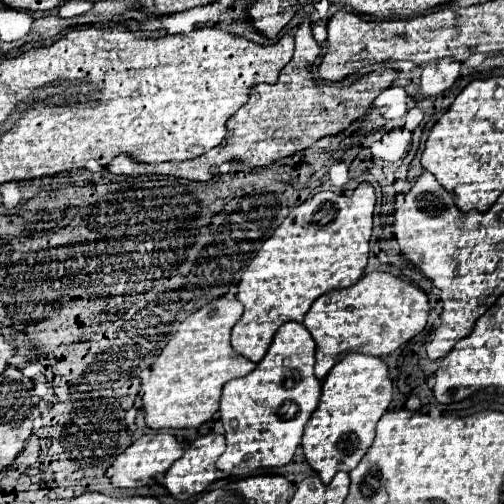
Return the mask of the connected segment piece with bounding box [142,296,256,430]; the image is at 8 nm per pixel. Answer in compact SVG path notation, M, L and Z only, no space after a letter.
M226 296L214 298L194 314L190 314L178 328L178 332L172 336L172 340L166 344L166 348L160 352L156 362L150 368L150 380L142 384L142 400L144 400L144 414L146 414L146 424L152 430L160 428L198 428L200 424L208 422L216 412L218 412L218 400L222 394L222 386L234 378L248 376L256 364L242 358L240 354L234 352L230 346L230 330L234 324L240 320L244 312L244 306L232 298L228 300Z

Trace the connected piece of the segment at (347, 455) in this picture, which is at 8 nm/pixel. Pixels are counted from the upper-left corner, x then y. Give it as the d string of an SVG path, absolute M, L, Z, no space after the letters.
M346 354L326 376L326 380L322 380L322 398L320 404L316 408L316 412L312 414L312 418L306 424L304 436L302 436L302 448L306 454L308 464L318 472L318 476L322 478L324 484L330 484L334 474L344 470L350 472L358 466L358 462L362 460L362 456L366 454L366 450L370 448L372 440L374 440L374 426L376 422L382 418L382 414L388 410L392 400L392 382L388 376L388 368L380 358L374 356L362 356L362 354Z

